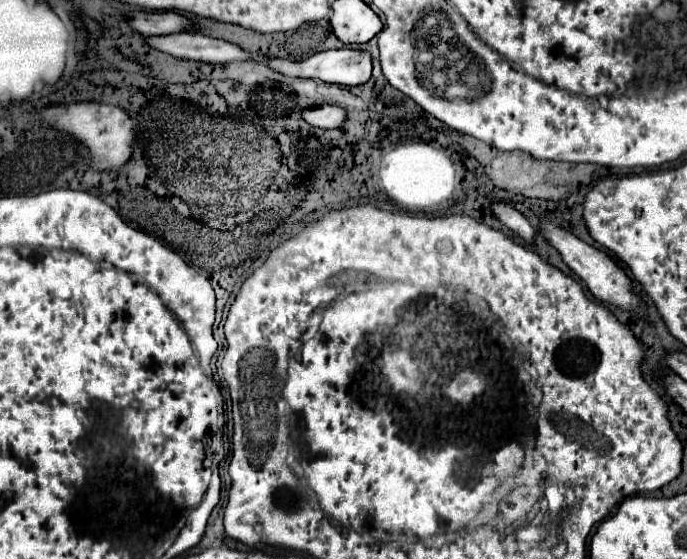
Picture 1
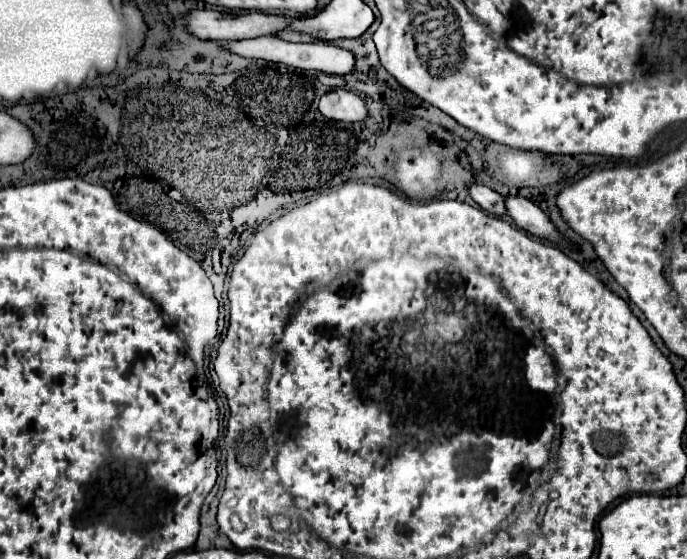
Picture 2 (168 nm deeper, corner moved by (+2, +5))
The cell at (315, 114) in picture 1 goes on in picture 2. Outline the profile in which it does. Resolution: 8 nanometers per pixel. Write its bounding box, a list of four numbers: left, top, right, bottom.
[318,90,366,122]

